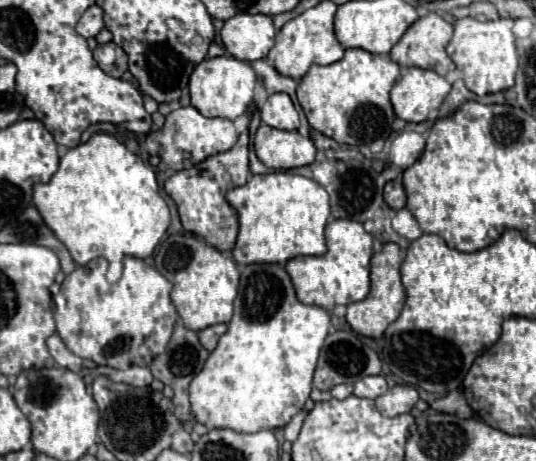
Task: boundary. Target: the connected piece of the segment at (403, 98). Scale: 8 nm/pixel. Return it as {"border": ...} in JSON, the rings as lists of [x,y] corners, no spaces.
{"border":[[[402,68],[400,80],[392,88],[392,106],[398,118],[406,122],[424,122],[432,110],[438,110],[444,102],[446,94],[450,92],[450,84],[434,70],[422,70],[422,68]]]}

